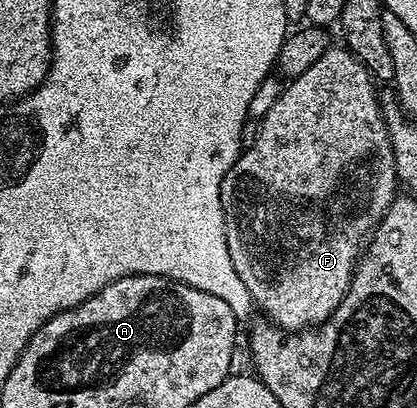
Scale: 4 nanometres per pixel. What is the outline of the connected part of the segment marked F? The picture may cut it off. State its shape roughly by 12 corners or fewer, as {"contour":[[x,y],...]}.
{"contour":[[331,45],[222,181],[228,256],[284,331],[348,292],[400,181]]}

